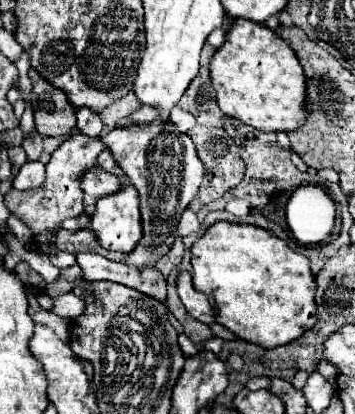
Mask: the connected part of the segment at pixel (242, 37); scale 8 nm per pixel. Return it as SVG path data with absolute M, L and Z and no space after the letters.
M235 20L225 38L225 44L215 52L215 58L211 58L211 80L217 90L217 104L221 112L261 132L291 132L303 126L307 118L305 72L291 46L287 46L277 32L269 30L267 26L247 20Z

